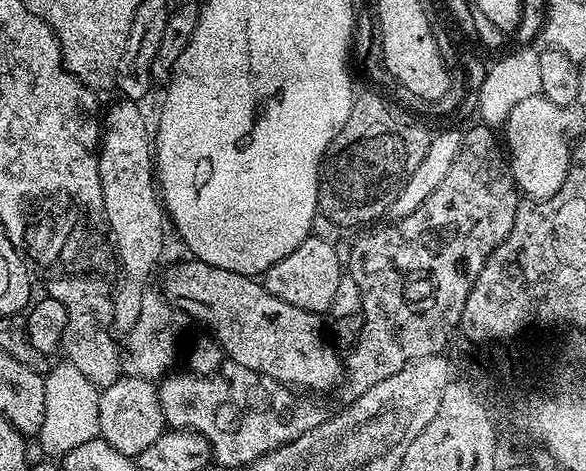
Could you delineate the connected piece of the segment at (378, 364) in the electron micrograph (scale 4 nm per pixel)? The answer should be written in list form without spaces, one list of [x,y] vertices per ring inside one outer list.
[[[477,123],[474,129],[468,130],[466,128],[463,133],[459,155],[455,155],[455,163],[451,163],[451,171],[447,171],[442,185],[420,205],[419,211],[411,211],[411,215],[388,223],[389,225],[383,226],[382,229],[370,228],[368,231],[365,231],[370,231],[370,233],[363,234],[350,247],[349,257],[347,253],[347,273],[348,276],[355,279],[355,283],[361,289],[360,314],[365,318],[365,325],[361,329],[360,339],[358,339],[356,345],[348,350],[349,357],[347,353],[343,361],[344,368],[347,370],[347,381],[349,377],[348,396],[350,398],[363,395],[363,391],[375,387],[375,383],[383,383],[383,379],[387,379],[390,375],[395,375],[395,371],[403,371],[403,367],[407,367],[413,361],[444,354],[446,352],[445,348],[449,345],[449,340],[453,337],[453,332],[458,332],[461,316],[463,315],[463,307],[467,303],[467,295],[471,295],[471,287],[475,283],[479,271],[483,271],[491,251],[495,251],[495,247],[499,247],[499,243],[503,243],[505,237],[511,231],[511,227],[515,223],[515,211],[519,204],[519,190],[516,183],[513,182],[513,173],[509,170],[509,162],[502,146],[499,144],[498,134],[496,137],[493,133],[496,132],[484,123]]]

